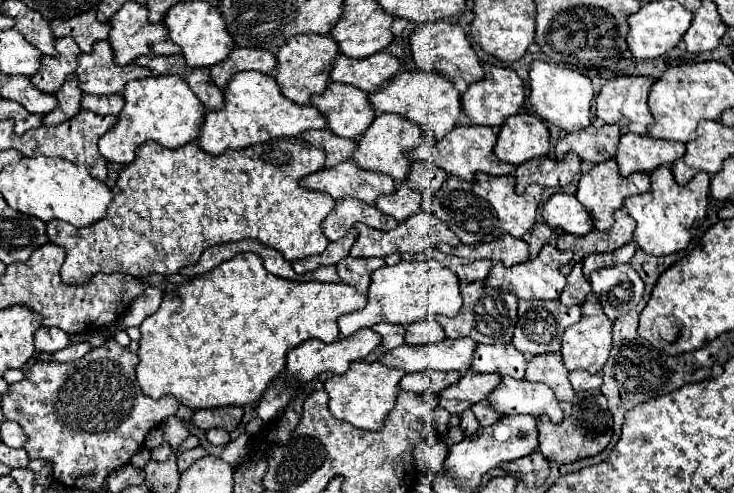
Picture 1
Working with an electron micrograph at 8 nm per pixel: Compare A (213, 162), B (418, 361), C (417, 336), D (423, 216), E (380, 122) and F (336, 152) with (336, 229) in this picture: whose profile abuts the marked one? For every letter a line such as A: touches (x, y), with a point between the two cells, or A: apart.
A: touches (323, 220)
B: apart
C: apart
D: touches (376, 228)
E: apart
F: apart

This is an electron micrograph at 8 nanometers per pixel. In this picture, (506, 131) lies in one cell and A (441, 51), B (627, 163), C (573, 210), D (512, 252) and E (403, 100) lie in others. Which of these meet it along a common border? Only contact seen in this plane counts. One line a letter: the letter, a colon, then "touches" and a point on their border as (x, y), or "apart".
A: apart
B: apart
C: apart
D: apart
E: apart

